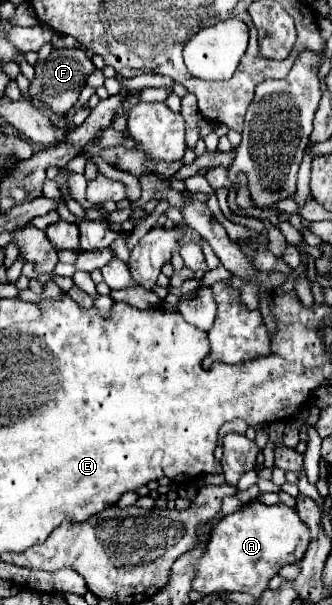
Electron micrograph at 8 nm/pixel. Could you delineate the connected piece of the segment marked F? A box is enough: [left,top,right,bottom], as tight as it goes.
[30,48,94,114]

